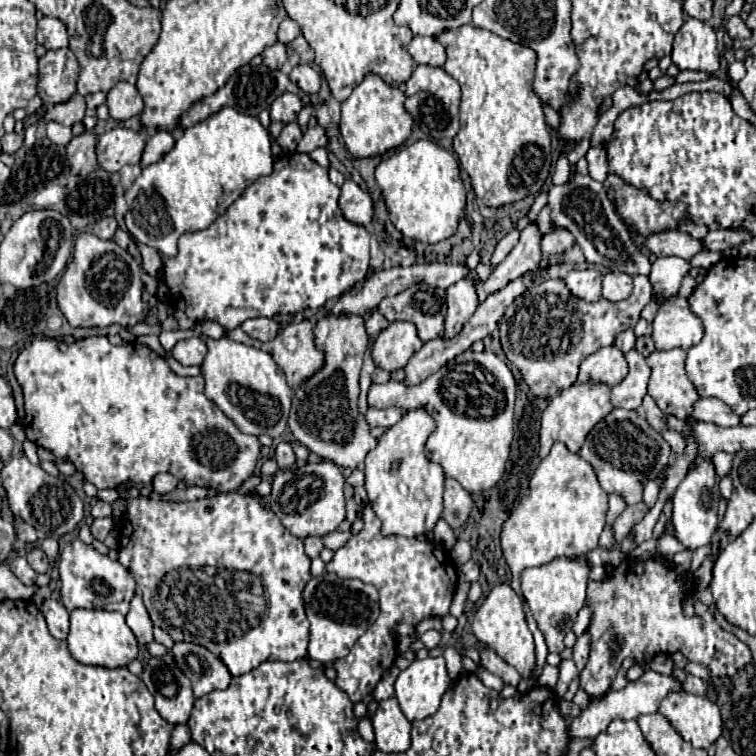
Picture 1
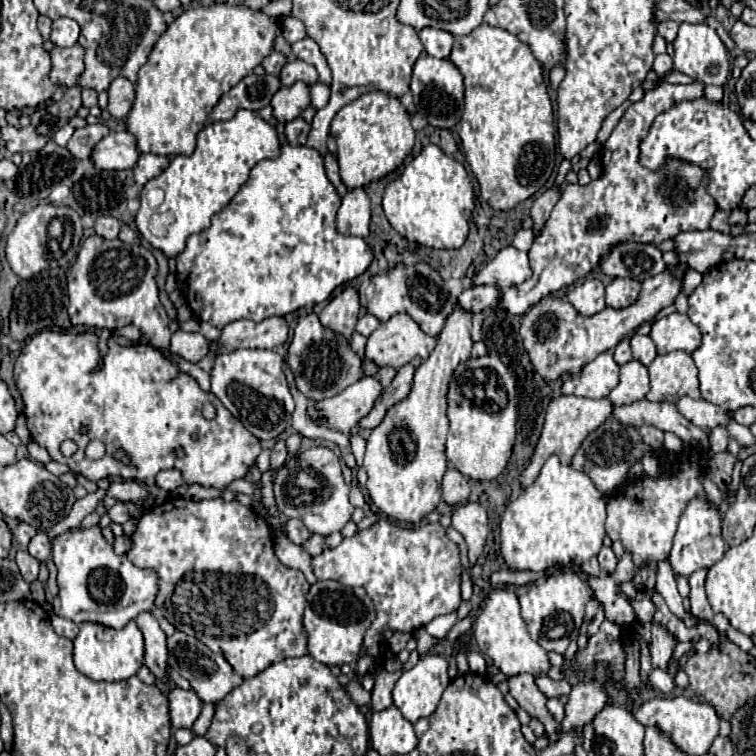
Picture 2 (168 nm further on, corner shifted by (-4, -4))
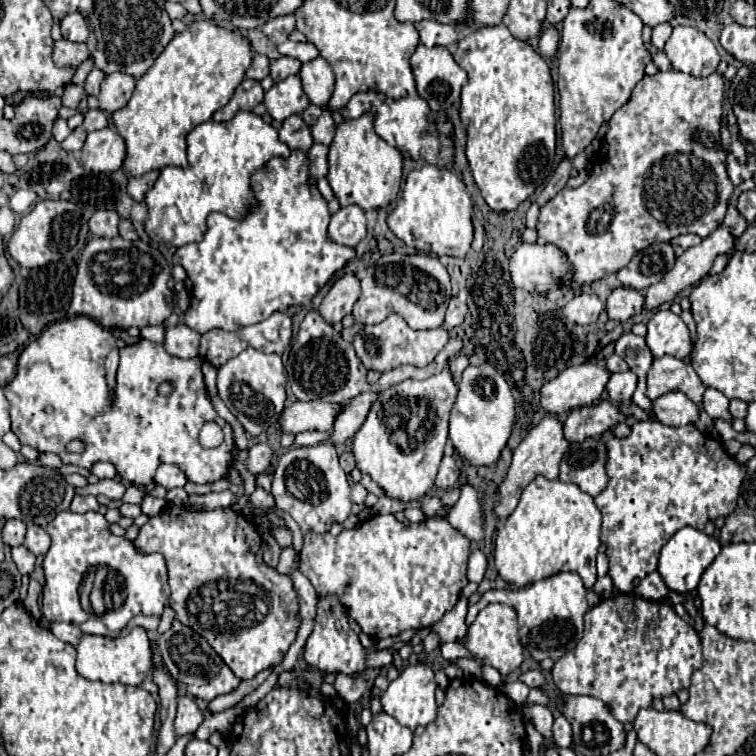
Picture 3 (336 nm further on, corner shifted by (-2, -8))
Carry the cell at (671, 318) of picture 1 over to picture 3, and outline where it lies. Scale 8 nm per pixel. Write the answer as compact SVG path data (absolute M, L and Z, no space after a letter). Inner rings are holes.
M658 310L652 314L648 322L646 342L654 358L666 354L686 358L692 352L692 338L688 326L682 322L680 316L672 314L670 310Z

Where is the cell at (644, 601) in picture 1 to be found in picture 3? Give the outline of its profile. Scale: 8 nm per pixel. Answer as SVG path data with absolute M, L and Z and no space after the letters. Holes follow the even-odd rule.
M560 714L556 718L552 732L554 732L554 742L558 746L570 746L572 744L572 726L568 724L568 718L564 714Z

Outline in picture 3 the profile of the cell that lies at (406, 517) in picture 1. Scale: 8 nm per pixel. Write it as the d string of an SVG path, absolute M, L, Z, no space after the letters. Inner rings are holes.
M448 366L426 380L404 380L380 392L352 448L356 466L384 490L384 496L398 502L422 500L434 488L434 478L448 440L448 414L456 402L458 386Z

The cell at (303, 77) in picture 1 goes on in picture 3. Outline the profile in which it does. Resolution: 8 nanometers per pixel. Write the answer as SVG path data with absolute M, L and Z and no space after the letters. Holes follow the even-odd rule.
M278 58L278 60L272 60L272 70L270 70L270 76L274 78L274 82L280 82L292 74L300 74L300 68L302 68L302 62L296 60L296 58Z

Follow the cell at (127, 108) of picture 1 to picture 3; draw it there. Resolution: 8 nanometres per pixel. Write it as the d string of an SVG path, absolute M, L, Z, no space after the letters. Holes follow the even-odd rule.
M114 72L108 74L102 82L100 90L100 110L106 114L114 114L116 110L124 108L134 92L134 78L124 74L124 72Z

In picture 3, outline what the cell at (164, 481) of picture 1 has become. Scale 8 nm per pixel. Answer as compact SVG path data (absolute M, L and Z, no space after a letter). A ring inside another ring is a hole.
M162 464L156 470L154 482L160 484L162 488L166 488L166 490L172 490L172 488L184 486L186 484L186 476L184 476L184 472L178 466L174 466L174 464Z

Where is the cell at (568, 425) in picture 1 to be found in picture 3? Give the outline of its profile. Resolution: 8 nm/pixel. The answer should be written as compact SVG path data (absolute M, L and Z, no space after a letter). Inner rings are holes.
M546 414L530 432L528 436L520 442L520 446L514 450L514 458L510 464L510 470L500 486L500 494L498 494L498 506L494 508L496 516L500 518L500 522L506 520L506 516L516 508L518 498L522 494L522 490L528 486L528 482L532 482L538 474L546 476L548 480L556 480L560 476L560 460L564 456L564 452L568 450L570 442L564 436L564 424L560 422L558 416Z

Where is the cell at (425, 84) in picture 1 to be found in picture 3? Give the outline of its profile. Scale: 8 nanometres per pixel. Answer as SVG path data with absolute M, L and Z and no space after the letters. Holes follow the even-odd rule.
M420 44L410 58L410 64L412 64L414 80L416 80L416 90L420 98L428 102L432 112L448 112L460 100L460 90L468 78L466 78L466 72L454 62L448 48L440 48L440 46L426 48Z

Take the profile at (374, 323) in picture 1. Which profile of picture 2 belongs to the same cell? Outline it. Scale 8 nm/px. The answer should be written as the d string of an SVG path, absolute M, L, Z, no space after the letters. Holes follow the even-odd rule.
M364 314L364 316L358 320L356 330L358 330L362 336L370 336L378 326L380 326L378 318L374 318L374 316L370 316L370 314Z

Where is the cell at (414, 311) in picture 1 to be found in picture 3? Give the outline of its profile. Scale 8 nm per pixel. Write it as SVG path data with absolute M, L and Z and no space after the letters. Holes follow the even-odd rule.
M386 254L366 270L362 278L362 294L354 304L352 316L358 324L378 324L390 314L400 314L412 330L430 330L444 324L450 300L450 278L438 258L428 254ZM378 278L386 278L386 284Z

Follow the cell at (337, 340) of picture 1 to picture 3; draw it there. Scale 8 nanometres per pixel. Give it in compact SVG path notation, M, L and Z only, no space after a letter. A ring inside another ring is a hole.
M342 274L326 298L322 300L318 312L328 324L338 324L342 322L344 316L352 314L352 308L360 296L360 282L354 274Z

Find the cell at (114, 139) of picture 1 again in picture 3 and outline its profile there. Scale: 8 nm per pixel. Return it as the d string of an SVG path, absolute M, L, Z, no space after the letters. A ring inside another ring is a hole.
M110 128L90 132L82 148L82 166L90 172L116 172L126 158L122 136Z

